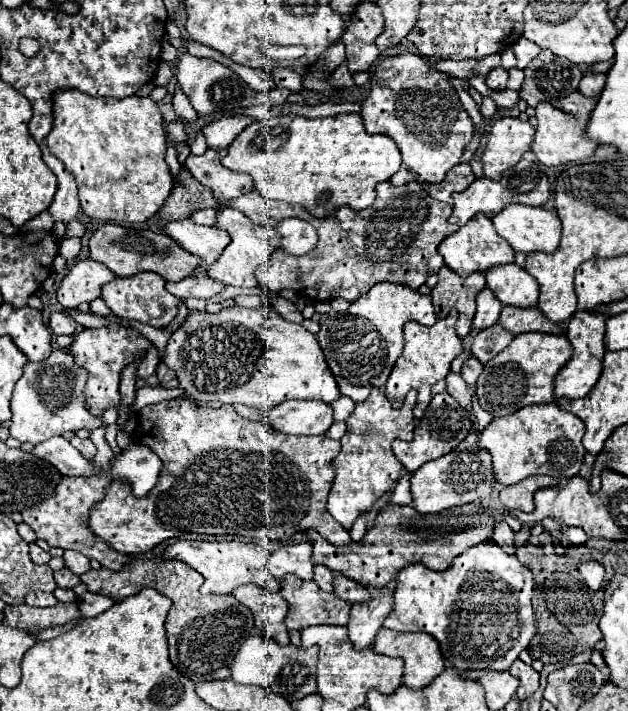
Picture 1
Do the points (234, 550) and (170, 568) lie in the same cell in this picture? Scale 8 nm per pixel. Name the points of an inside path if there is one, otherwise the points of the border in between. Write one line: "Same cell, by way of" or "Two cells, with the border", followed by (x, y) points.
Two cells, with the border (163, 558), (184, 561), (184, 563), (196, 569), (200, 575), (203, 575), (203, 585), (200, 587), (200, 591), (203, 594), (232, 594)

